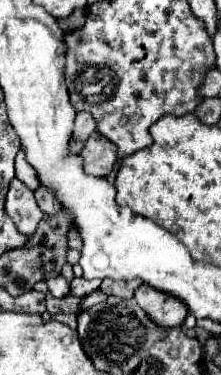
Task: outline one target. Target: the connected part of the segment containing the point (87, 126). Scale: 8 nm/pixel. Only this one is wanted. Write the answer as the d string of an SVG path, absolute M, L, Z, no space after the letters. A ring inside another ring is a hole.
M78 113L76 115L76 127L74 127L74 139L70 143L72 151L78 153L84 149L86 139L96 133L96 119L90 113Z

